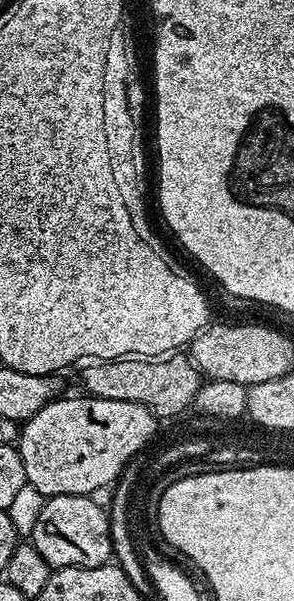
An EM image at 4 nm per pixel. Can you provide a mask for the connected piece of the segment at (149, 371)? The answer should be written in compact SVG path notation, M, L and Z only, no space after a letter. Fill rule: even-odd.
M182 352L171 353L165 360L131 356L98 360L87 366L90 367L82 374L87 395L104 400L128 400L144 404L158 420L174 418L186 409L189 411L194 405L196 392L204 381L204 375L194 365L193 358Z

